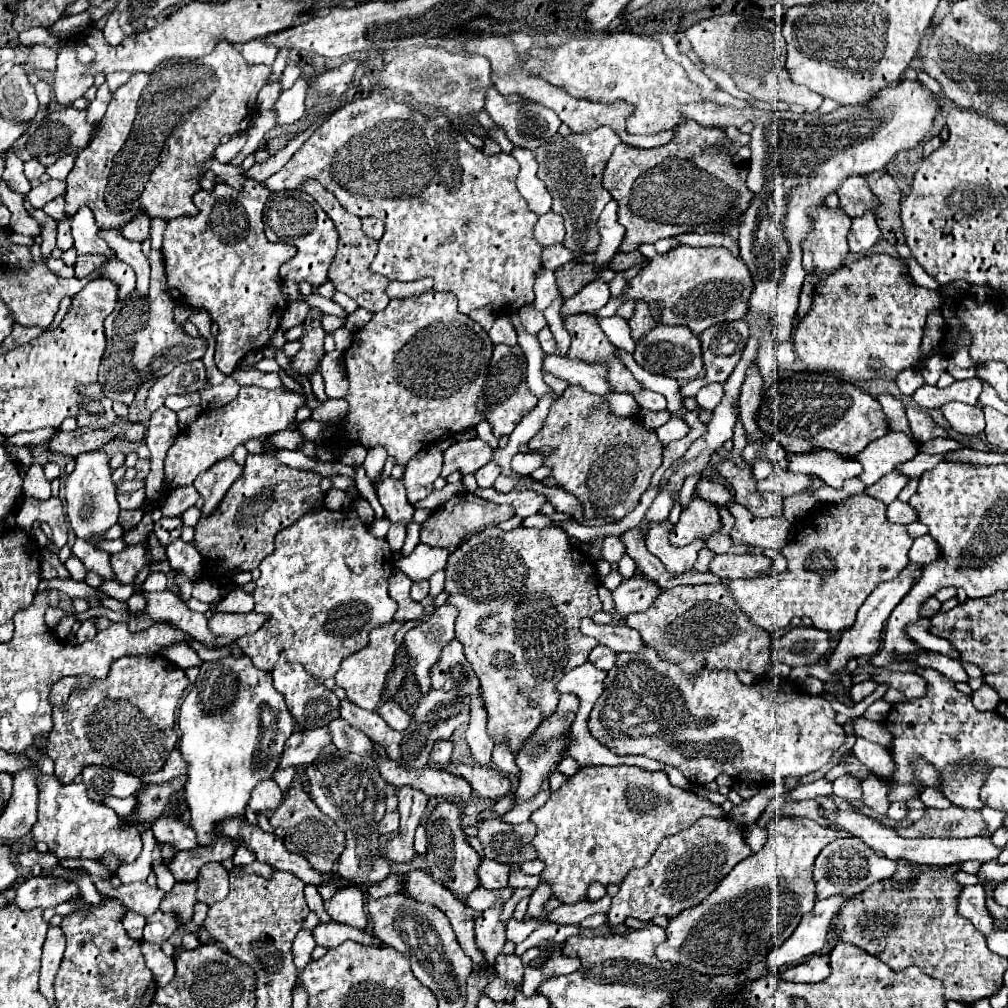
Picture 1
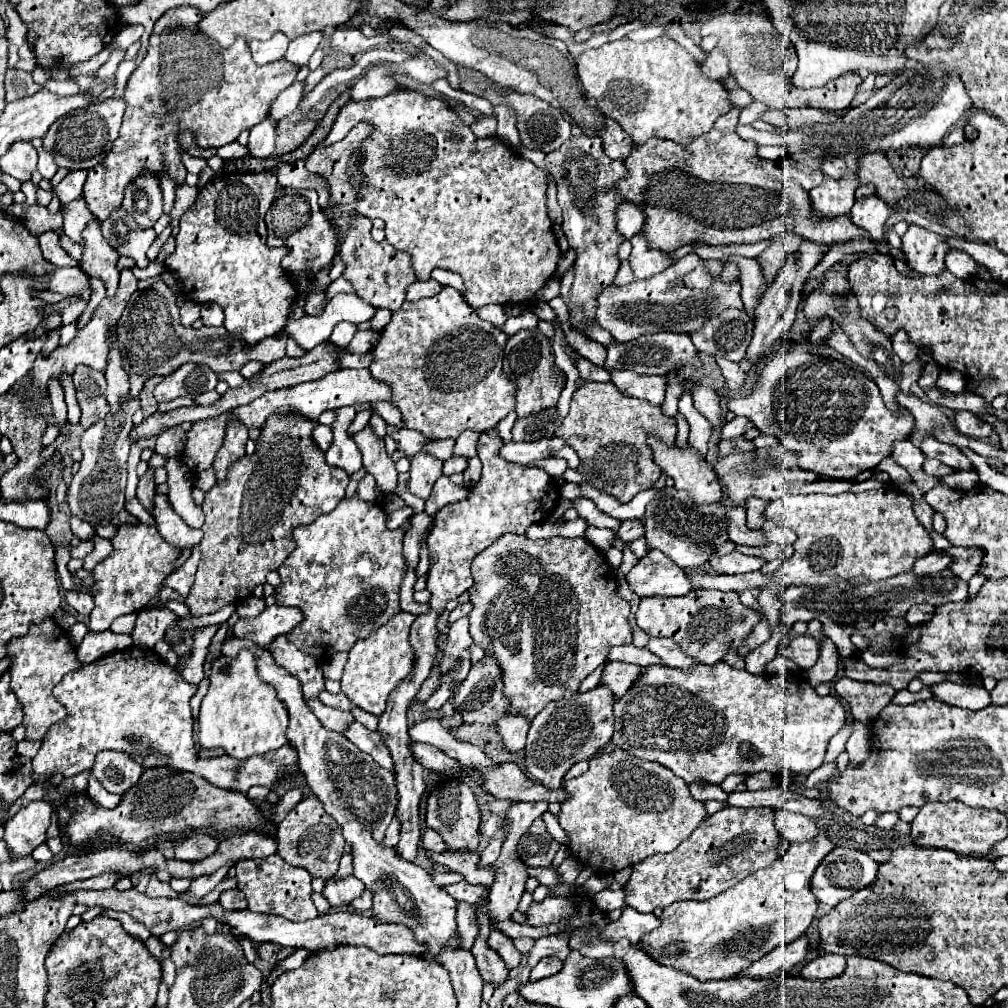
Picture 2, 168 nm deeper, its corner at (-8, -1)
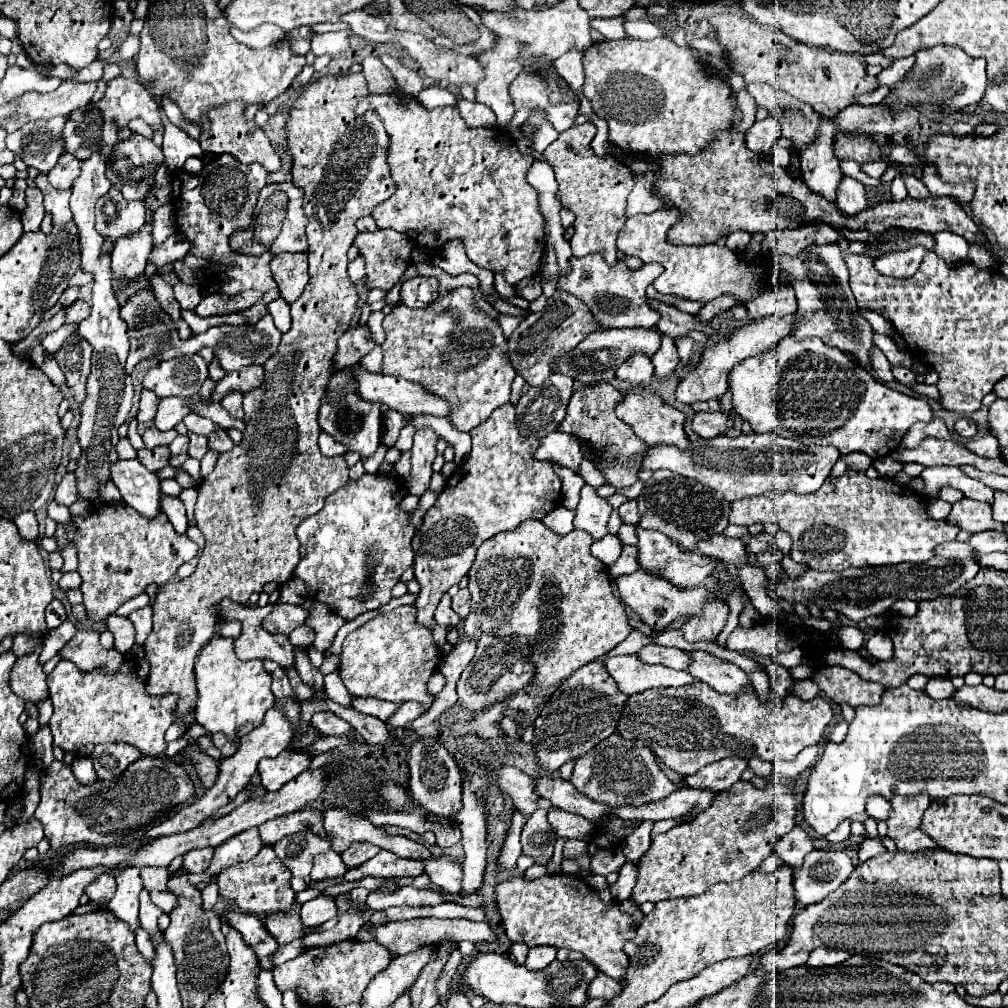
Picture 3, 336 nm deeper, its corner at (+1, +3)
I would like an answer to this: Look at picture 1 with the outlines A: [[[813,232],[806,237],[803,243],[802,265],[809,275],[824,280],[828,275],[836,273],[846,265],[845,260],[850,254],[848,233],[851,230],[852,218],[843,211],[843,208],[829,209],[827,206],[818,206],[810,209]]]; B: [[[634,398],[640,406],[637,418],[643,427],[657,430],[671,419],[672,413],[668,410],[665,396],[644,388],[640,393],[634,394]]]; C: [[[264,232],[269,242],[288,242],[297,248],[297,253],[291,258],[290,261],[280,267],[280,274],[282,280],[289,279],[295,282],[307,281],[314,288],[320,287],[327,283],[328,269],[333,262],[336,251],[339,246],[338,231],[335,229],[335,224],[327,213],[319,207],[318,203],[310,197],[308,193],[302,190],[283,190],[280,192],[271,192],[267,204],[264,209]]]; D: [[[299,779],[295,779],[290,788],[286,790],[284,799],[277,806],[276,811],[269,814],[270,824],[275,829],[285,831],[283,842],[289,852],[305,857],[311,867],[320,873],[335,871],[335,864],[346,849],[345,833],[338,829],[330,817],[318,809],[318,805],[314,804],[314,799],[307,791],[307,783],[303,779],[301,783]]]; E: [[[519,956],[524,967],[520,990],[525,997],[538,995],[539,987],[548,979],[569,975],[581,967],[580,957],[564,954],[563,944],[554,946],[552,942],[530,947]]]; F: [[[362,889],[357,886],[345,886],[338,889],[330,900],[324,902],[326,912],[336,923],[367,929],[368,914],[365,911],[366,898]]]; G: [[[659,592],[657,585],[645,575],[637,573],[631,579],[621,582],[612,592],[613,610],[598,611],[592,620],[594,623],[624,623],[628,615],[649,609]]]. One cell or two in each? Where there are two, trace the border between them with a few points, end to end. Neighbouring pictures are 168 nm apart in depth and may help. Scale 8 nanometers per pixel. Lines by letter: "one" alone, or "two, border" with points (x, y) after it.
A: one
B: two, border (640, 408), (655, 411), (667, 410)
C: one
D: one
E: one
F: one
G: one

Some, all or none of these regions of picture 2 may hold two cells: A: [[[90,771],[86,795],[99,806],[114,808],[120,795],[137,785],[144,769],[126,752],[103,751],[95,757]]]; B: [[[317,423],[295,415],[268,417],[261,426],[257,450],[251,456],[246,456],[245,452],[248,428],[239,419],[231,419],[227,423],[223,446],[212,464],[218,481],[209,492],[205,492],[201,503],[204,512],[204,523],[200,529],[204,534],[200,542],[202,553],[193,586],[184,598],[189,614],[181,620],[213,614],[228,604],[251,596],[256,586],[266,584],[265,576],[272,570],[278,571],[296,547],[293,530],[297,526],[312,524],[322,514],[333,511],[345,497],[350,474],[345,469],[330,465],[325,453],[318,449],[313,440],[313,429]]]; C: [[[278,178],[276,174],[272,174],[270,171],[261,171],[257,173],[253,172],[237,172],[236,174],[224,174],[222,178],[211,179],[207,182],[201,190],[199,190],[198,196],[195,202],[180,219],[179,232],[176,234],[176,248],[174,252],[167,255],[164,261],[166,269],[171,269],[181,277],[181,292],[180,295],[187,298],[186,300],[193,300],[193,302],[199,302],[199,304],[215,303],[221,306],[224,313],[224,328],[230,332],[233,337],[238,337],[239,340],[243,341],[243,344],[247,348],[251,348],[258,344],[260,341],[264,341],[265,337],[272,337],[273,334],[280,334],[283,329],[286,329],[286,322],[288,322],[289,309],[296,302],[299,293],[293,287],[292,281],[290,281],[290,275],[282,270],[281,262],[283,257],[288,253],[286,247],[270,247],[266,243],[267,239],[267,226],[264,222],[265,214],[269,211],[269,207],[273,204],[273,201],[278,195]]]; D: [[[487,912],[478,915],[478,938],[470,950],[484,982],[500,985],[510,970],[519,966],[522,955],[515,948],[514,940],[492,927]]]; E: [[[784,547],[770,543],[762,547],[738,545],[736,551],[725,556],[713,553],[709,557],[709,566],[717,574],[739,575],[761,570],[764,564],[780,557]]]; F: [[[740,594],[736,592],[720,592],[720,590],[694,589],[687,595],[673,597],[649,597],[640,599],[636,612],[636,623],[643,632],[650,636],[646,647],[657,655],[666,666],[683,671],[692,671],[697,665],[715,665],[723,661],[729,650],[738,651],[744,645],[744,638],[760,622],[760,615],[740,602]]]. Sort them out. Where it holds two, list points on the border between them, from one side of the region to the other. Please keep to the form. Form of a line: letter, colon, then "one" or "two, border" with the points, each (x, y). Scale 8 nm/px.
A: two, border (91, 772), (111, 793), (119, 795)
B: two, border (245, 455), (238, 458), (226, 470), (224, 478), (218, 481)
C: one
D: two, border (492, 927), (487, 936), (488, 945), (509, 970)
E: two, border (736, 551), (763, 557), (766, 560)
F: two, border (650, 637), (670, 637), (686, 653), (700, 663)

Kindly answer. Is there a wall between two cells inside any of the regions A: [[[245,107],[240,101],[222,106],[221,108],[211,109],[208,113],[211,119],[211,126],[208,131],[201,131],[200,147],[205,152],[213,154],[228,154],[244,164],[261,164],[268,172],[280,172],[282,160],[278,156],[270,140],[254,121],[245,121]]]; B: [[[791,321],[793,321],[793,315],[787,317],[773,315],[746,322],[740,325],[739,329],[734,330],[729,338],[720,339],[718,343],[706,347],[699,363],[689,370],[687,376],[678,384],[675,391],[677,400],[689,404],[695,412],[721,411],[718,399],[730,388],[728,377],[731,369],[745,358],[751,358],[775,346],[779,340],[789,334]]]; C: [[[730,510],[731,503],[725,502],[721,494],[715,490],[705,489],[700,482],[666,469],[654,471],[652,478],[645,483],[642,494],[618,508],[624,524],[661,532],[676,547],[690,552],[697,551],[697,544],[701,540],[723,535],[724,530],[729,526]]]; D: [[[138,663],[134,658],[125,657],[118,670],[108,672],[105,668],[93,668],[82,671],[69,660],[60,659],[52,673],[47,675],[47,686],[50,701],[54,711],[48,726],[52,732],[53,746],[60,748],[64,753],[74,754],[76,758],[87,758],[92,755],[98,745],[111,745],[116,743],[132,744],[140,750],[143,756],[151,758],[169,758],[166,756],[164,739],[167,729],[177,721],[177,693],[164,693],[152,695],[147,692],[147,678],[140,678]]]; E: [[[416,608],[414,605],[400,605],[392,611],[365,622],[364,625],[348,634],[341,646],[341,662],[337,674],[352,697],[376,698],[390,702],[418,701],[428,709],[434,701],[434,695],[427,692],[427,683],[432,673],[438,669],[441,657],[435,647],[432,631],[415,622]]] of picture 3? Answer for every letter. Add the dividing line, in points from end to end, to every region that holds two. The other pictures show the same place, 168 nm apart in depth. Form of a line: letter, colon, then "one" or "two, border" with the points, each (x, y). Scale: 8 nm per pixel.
A: one
B: two, border (717, 399), (714, 397), (707, 401), (695, 401), (689, 404)
C: two, border (635, 499), (639, 515), (637, 526)
D: one
E: one

